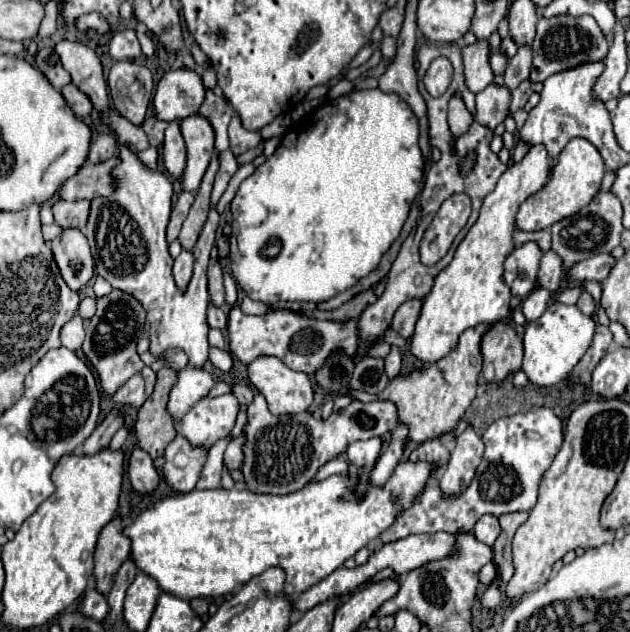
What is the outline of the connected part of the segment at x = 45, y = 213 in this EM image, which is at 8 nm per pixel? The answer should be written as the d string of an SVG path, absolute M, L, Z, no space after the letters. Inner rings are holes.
M58 194L54 195L54 197L52 197L52 199L46 201L46 203L43 203L40 206L40 218L41 218L41 223L43 225L48 225L48 224L54 223L52 205L55 203L57 198L60 199L60 196Z

